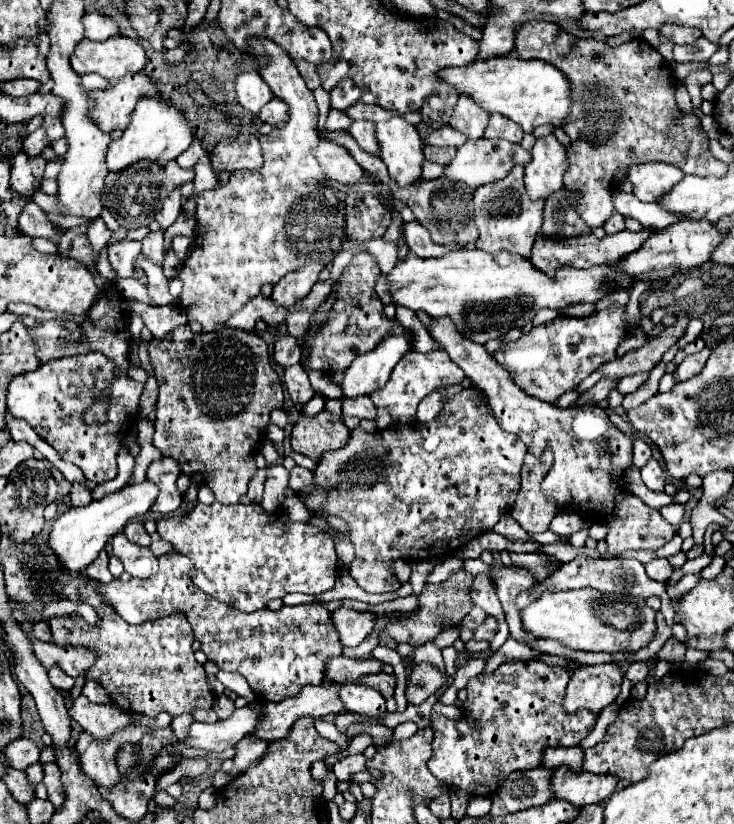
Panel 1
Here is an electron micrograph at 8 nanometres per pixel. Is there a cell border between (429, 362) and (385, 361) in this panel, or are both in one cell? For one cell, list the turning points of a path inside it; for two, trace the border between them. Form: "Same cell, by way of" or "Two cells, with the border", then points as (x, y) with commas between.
Two cells, with the border (379, 388), (384, 388), (384, 385), (387, 385), (391, 372), (394, 372), (399, 360), (402, 360), (403, 356), (406, 356), (407, 352), (413, 349)

